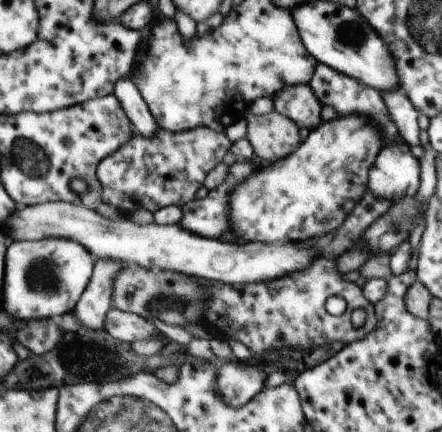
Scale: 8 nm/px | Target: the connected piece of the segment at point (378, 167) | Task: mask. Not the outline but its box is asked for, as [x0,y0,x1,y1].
[368,137,420,199]

